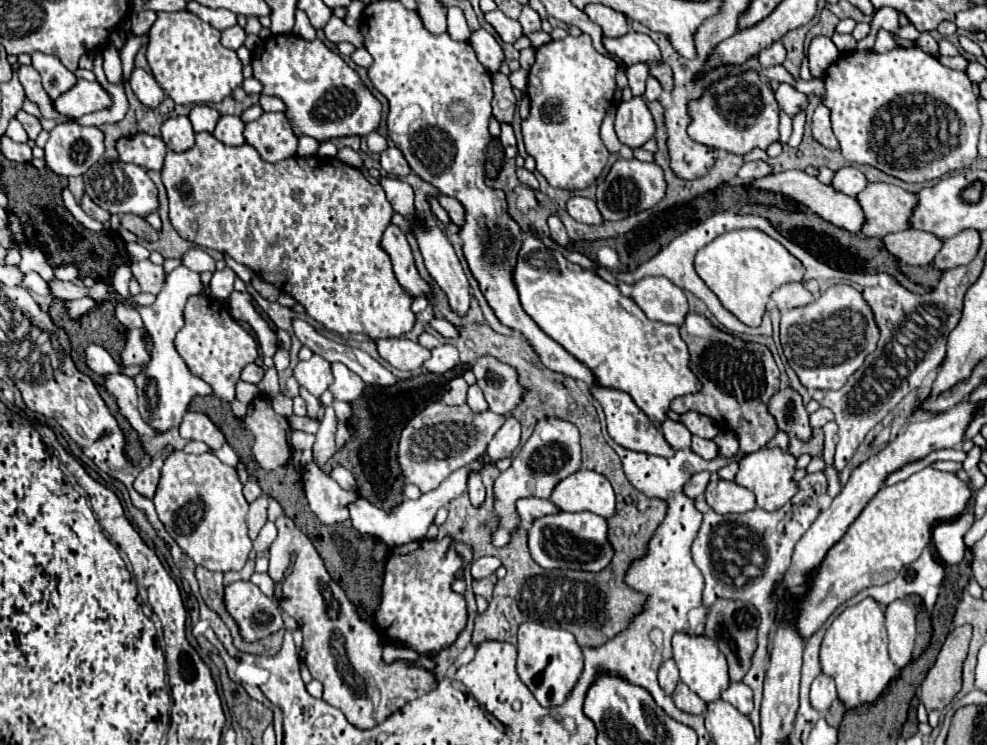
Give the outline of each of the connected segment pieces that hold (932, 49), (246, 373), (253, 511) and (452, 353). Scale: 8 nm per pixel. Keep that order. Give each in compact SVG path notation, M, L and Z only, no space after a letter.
M921 33L921 35L919 35L919 39L915 39L915 47L923 49L923 51L925 51L925 53L929 53L929 55L941 57L941 53L939 53L939 45L937 45L937 41L935 41L929 33Z
M249 363L249 365L243 369L241 379L247 381L247 383L255 383L255 385L257 385L257 383L263 379L263 375L265 375L263 367L259 367L259 365L255 365L255 363Z
M261 495L249 507L247 525L249 525L249 537L251 539L255 539L259 535L259 531L261 531L261 527L267 523L267 505L269 505L269 497Z
M439 345L431 349L431 357L427 359L427 363L423 363L423 367L429 373L445 373L453 369L457 363L459 363L457 349L453 345Z

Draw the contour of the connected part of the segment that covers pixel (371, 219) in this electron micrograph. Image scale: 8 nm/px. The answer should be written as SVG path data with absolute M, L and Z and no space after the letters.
M197 133L195 135L195 145L183 153L177 151L169 151L165 155L165 163L161 169L161 179L163 185L167 189L169 195L169 219L173 229L179 233L181 239L201 247L201 249L215 249L223 255L233 257L237 263L247 265L251 271L255 271L263 281L275 285L279 291L295 297L305 309L307 313L323 323L327 329L337 331L341 335L349 335L349 333L367 333L371 339L379 339L379 337L401 337L403 333L413 329L415 323L415 315L411 313L411 297L405 295L405 291L401 289L399 281L395 279L393 267L391 267L391 257L387 255L387 251L383 251L381 247L381 237L383 231L391 225L391 217L393 217L393 207L391 203L387 203L387 197L383 195L383 187L373 185L367 181L367 177L355 169L349 167L345 163L341 163L335 157L291 157L279 163L265 163L259 153L251 147L251 145L239 145L239 147L227 147L223 143L219 143L211 133Z

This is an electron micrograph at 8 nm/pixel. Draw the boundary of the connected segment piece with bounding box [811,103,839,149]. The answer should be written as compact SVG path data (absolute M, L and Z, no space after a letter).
M823 103L815 109L813 113L813 137L827 149L837 149L839 141L835 139L833 131L831 131L831 111L827 111L827 107L823 107Z

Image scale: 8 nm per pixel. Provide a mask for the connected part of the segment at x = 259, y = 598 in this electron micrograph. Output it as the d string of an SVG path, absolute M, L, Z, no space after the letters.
M235 581L225 587L227 613L239 625L247 643L257 643L285 629L281 609L251 581Z

